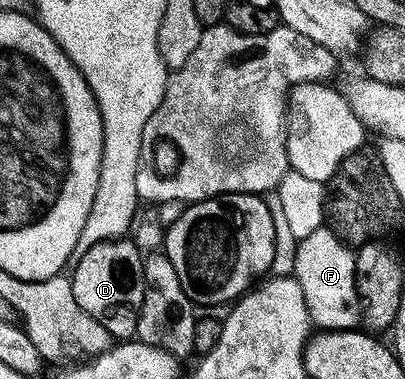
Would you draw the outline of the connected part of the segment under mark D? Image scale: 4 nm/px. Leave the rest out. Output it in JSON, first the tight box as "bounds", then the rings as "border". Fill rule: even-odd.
{"bounds":[71,239,144,339],"border":[[[132,239],[98,242],[71,270],[74,299],[86,315],[94,315],[102,327],[116,339],[136,337],[136,324],[144,298],[144,258]]]}

